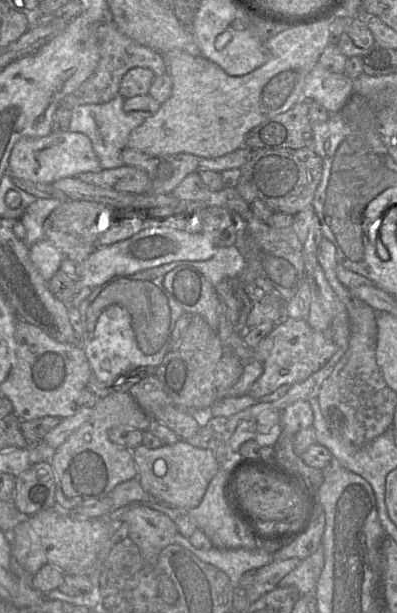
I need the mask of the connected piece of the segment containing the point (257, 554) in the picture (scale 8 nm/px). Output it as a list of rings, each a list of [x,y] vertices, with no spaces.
[[[177,533],[175,544],[190,550],[201,561],[213,565],[222,570],[229,577],[232,586],[239,589],[241,577],[248,571],[269,564],[273,560],[273,554],[270,554],[262,547],[256,549],[218,549],[213,547],[210,550],[195,548],[188,538]]]

